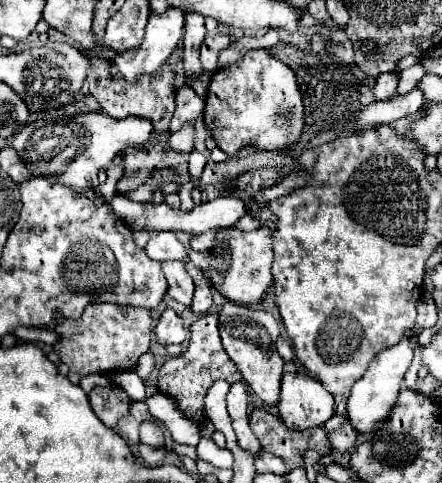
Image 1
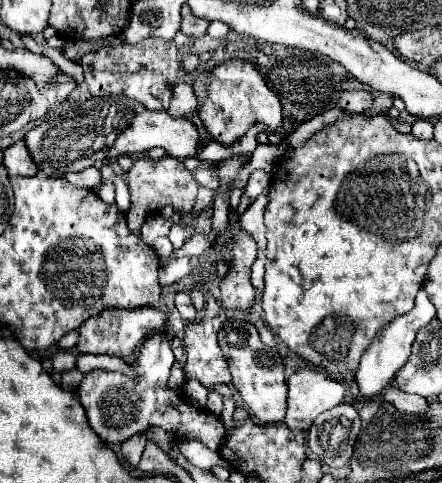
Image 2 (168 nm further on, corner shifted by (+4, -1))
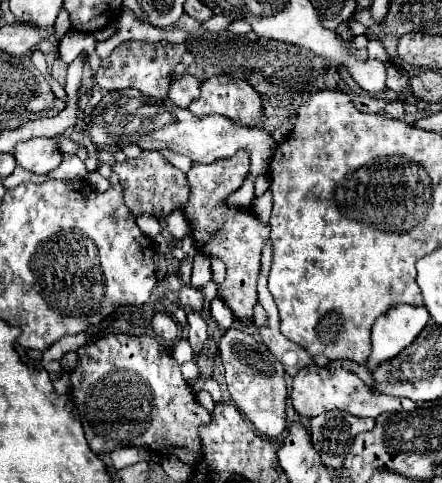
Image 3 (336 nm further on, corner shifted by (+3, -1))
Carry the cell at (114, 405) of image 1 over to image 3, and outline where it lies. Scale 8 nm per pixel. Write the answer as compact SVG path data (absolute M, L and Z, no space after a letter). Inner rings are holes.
M112 334L90 340L78 348L78 356L80 362L70 374L70 394L80 412L86 440L96 454L108 454L120 446L146 446L162 456L176 456L184 464L194 464L198 460L202 448L198 428L210 422L210 414L196 402L196 396L184 380L180 366L162 342L152 336Z

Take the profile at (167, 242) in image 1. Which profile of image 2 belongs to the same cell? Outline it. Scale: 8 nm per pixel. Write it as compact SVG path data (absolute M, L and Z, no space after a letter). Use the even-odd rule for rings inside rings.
M153 214L153 216L149 216L149 220L143 224L143 228L141 228L141 238L149 244L149 246L153 246L153 240L155 238L159 238L159 236L167 236L169 234L169 228L171 228L171 224L174 224L182 217L182 214L174 214L170 218L163 218L161 214Z

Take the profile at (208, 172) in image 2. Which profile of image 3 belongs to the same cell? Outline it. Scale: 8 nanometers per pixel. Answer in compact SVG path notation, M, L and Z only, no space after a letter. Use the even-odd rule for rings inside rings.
M238 150L232 158L216 160L214 164L192 164L188 176L190 200L186 202L184 214L192 222L198 248L206 256L218 256L226 264L226 278L220 286L222 302L232 310L234 318L240 322L252 322L252 308L258 302L256 296L256 278L260 272L260 252L264 240L270 234L270 228L260 224L252 212L228 208L224 204L226 196L242 186L244 178L250 172L250 156L246 150Z

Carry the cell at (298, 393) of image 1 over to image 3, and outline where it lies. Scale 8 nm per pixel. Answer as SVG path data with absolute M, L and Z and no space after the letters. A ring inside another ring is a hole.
M308 366L304 370L300 370L294 378L292 378L292 404L296 414L302 420L320 416L328 410L346 410L354 416L372 416L376 418L382 412L402 412L402 410L414 410L416 404L408 398L396 398L396 396L386 396L386 394L378 394L378 392L370 392L370 388L352 372L344 370L344 368L336 368L336 370L322 370L318 366Z

